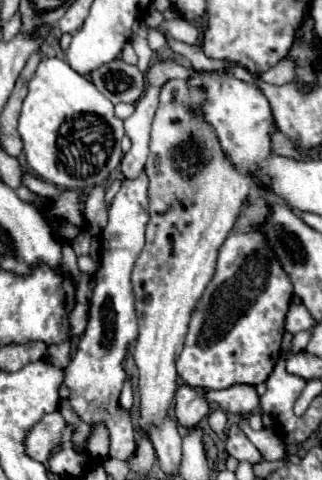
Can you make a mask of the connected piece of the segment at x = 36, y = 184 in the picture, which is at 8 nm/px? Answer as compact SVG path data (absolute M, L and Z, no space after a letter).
M24 174L22 182L24 182L24 186L28 186L28 188L30 188L32 192L36 192L38 196L58 198L58 196L62 194L62 190L60 190L58 186L54 186L54 184L50 184L50 182L44 182L44 180L40 180L40 178L32 176L32 174Z

